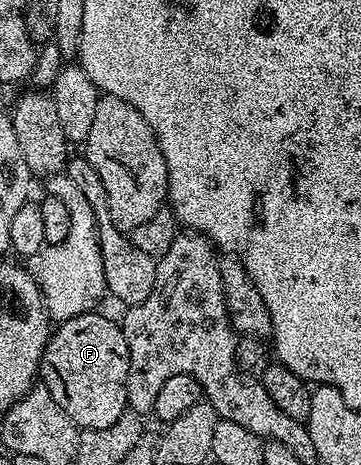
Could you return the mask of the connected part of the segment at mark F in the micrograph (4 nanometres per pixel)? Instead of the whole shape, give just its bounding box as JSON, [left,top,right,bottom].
[40,310,128,430]

